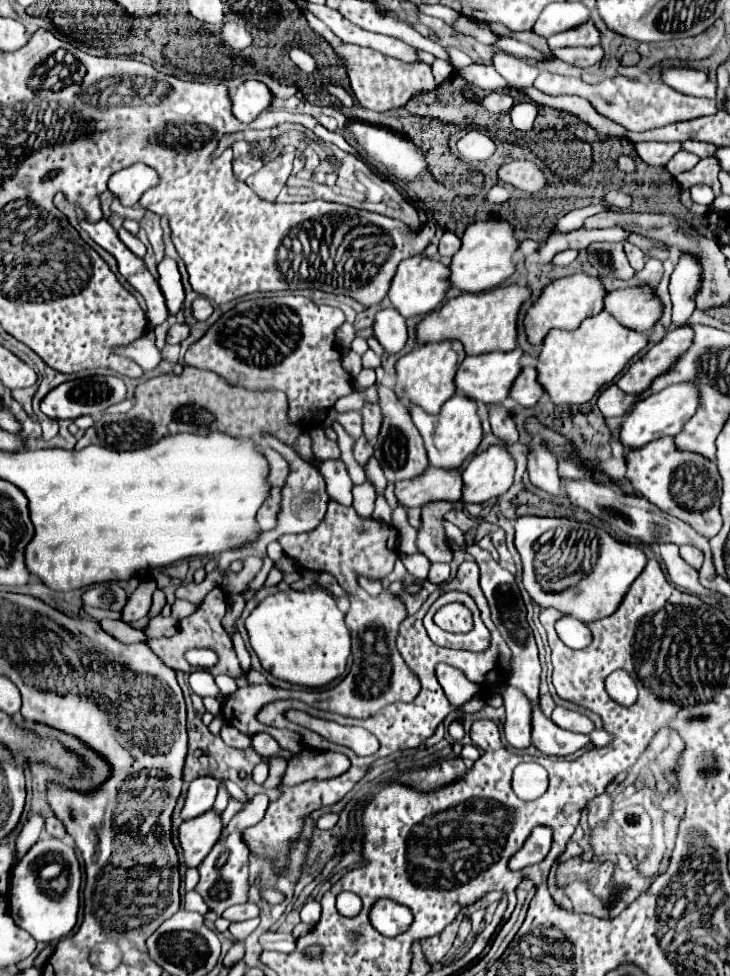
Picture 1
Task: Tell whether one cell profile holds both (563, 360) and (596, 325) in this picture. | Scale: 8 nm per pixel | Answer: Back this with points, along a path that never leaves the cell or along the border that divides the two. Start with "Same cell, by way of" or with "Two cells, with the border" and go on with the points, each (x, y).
Same cell, by way of (585, 349)

